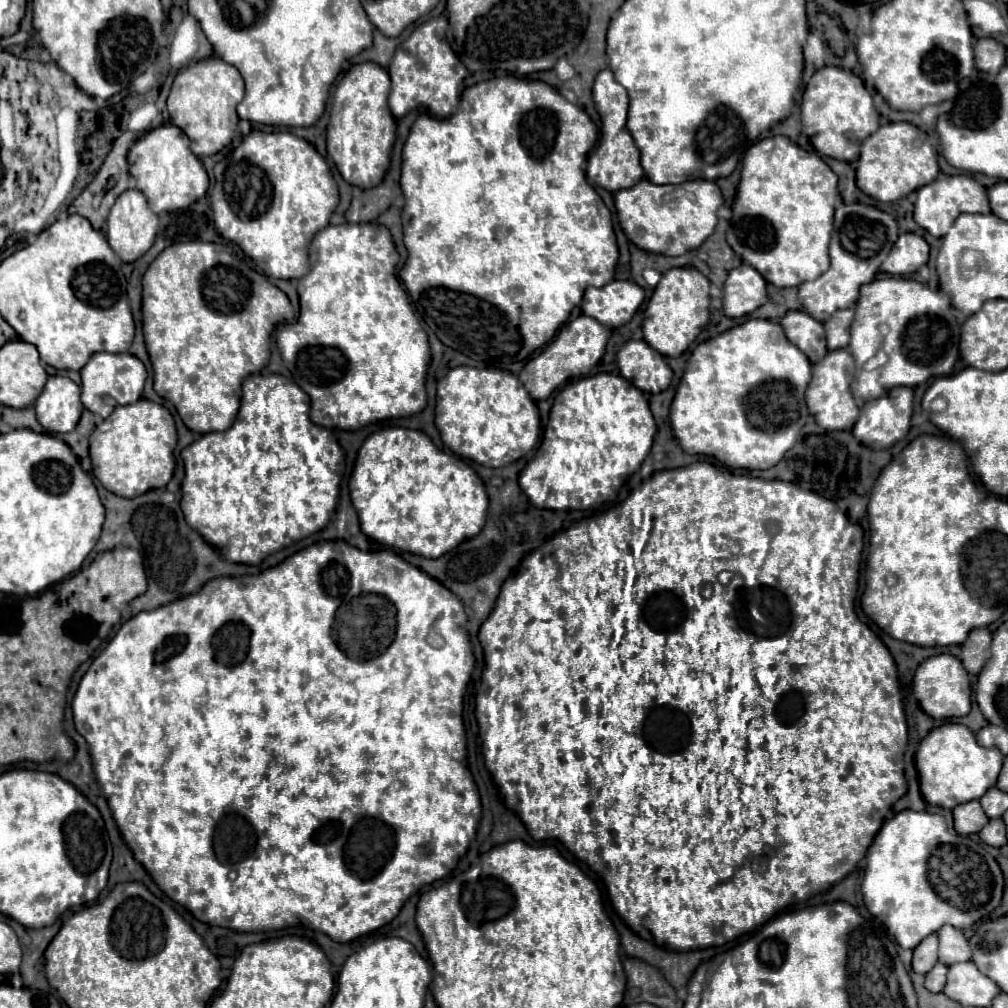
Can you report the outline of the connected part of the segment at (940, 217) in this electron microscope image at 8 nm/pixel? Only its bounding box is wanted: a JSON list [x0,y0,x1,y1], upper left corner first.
[914,174,990,238]

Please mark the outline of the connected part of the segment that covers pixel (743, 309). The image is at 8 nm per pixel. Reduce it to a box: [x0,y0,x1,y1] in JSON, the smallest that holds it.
[724,264,766,318]

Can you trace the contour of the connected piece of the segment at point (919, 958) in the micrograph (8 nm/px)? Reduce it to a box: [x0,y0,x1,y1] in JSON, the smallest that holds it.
[912,934,938,974]

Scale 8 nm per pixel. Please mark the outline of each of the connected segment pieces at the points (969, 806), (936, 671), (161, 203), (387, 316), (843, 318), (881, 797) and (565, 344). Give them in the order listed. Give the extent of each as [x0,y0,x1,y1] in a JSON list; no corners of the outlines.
[[952,800,988,836],[914,654,972,720],[128,122,208,212],[276,222,430,430],[824,310,854,350],[475,462,908,952],[520,316,608,400]]

